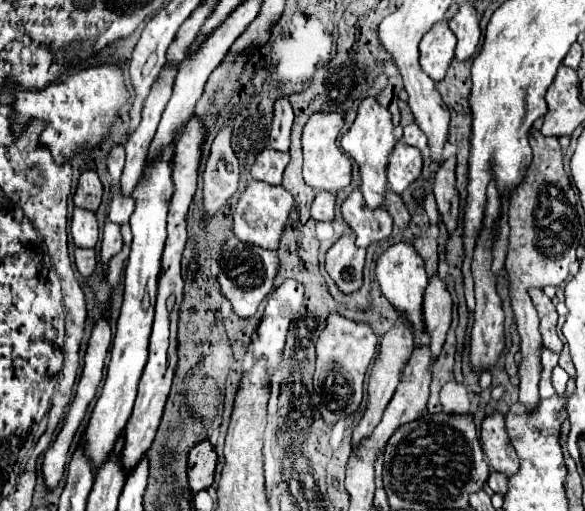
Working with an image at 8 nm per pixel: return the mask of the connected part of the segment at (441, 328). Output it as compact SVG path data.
M436 275L434 279L430 279L426 293L424 293L424 303L422 303L422 321L426 321L426 333L430 333L432 363L436 361L446 341L446 333L450 327L450 315L452 315L450 293L446 291L444 281Z

